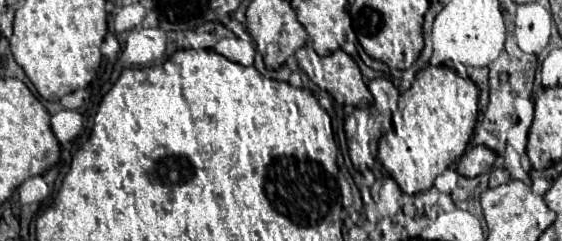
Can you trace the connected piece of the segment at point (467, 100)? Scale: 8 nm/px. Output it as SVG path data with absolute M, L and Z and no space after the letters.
M427 67L417 73L411 89L401 95L398 110L392 117L393 128L379 140L377 159L403 193L415 195L427 191L435 177L465 153L477 123L477 113L479 87L471 79L463 79L447 67Z

